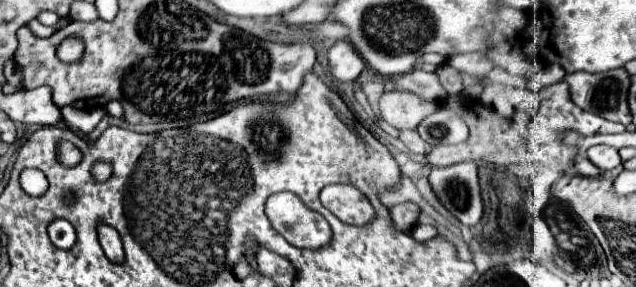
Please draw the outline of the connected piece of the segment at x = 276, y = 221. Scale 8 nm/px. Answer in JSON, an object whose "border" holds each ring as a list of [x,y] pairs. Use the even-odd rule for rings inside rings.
{"border":[[[278,192],[266,202],[266,216],[270,224],[296,248],[318,250],[332,240],[332,228],[320,214],[308,210],[294,194]],[[290,224],[290,230],[284,226]]]}

